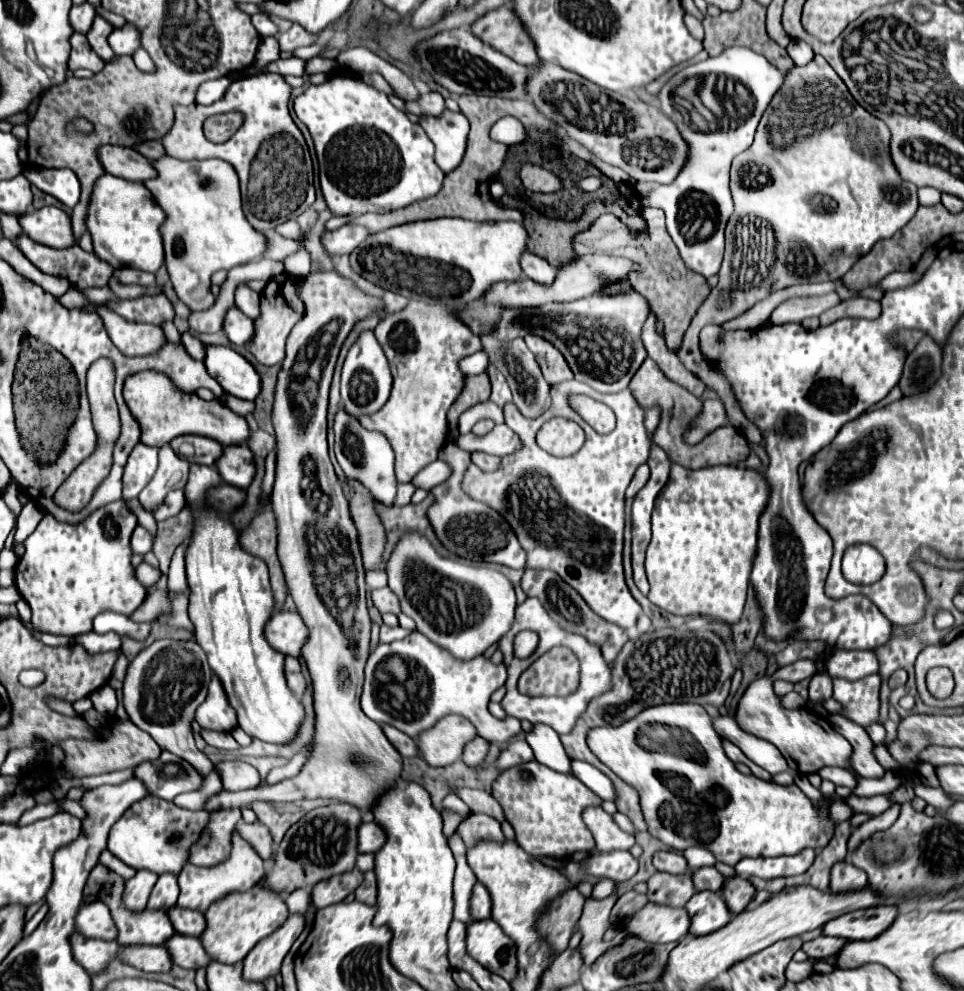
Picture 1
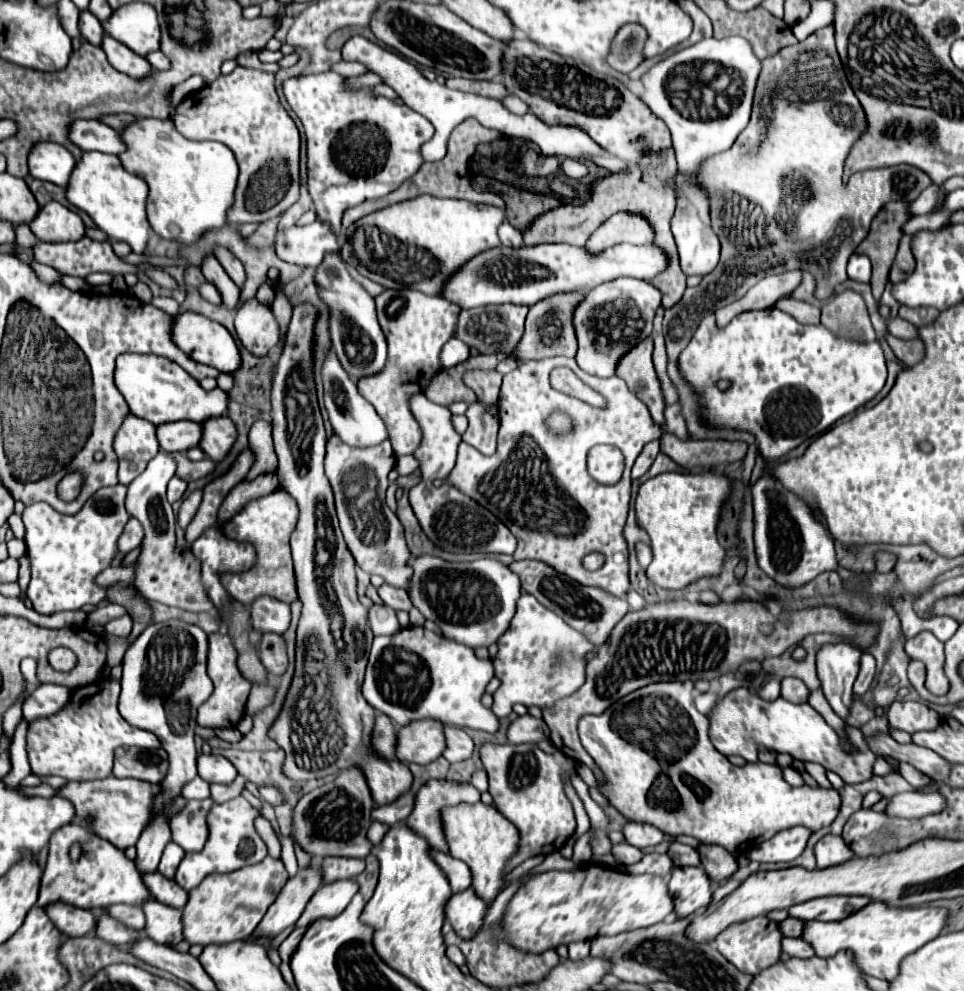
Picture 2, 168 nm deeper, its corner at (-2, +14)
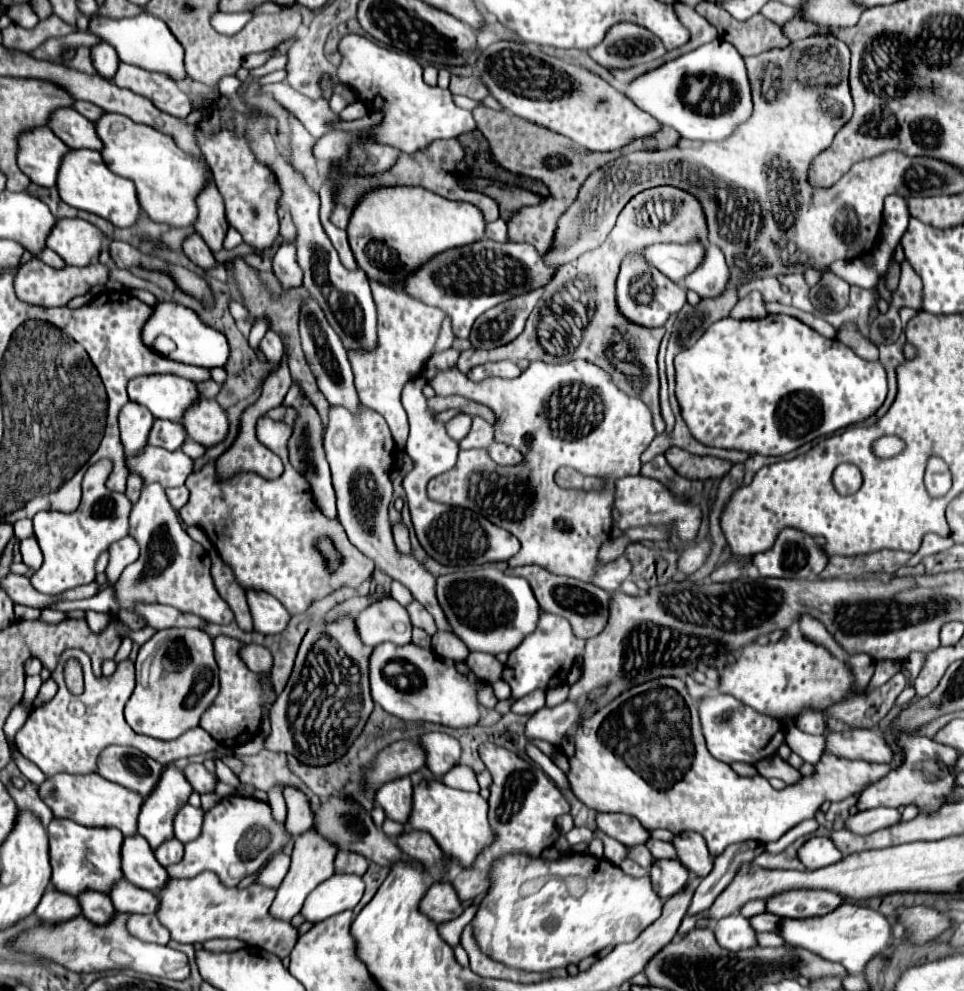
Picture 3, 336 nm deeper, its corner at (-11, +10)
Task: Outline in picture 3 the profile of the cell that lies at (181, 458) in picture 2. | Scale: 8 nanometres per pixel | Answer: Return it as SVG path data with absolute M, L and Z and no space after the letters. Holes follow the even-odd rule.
M147 447L147 451L135 459L127 457L127 467L139 473L147 483L161 483L167 487L181 487L193 473L193 459L179 451L167 451L161 447Z

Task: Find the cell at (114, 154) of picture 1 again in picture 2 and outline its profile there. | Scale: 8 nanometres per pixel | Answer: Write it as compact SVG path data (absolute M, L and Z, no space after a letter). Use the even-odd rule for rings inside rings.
M76 119L68 129L68 141L82 151L118 155L124 149L120 133L96 119Z

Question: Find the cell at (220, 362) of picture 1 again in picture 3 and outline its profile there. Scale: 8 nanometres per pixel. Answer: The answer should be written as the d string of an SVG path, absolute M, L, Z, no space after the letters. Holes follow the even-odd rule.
M159 303L153 309L151 319L143 327L143 341L147 345L153 345L153 341L161 335L169 337L177 345L177 349L167 355L173 361L181 361L181 363L197 365L197 367L207 367L207 369L227 365L227 357L229 357L227 337L223 337L223 333L217 333L217 329L203 325L199 315L195 311L191 311L189 307L183 307L177 303Z

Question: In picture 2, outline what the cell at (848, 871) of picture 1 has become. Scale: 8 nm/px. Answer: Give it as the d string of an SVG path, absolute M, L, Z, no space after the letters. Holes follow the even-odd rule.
M824 835L816 845L814 845L814 857L816 857L816 867L824 869L830 865L840 865L848 859L854 857L854 853L850 853L850 847L844 845L840 835Z

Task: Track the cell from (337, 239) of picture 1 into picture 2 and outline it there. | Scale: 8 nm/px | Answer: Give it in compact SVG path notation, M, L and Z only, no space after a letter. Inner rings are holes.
M314 221L306 227L276 229L276 255L300 267L318 267L326 251L338 251L340 243L328 225Z

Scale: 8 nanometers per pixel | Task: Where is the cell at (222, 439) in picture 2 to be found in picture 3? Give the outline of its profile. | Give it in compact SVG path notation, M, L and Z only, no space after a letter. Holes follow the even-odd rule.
M199 399L183 419L183 427L189 439L201 443L203 447L215 447L227 439L229 419L221 405L213 399Z

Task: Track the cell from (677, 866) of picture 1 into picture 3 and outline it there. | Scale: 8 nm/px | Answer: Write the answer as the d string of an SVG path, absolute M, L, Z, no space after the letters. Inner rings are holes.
M599 813L597 825L605 835L609 835L609 837L613 837L613 839L629 845L629 847L645 845L651 839L649 829L639 825L639 821L635 817L629 817L629 815Z

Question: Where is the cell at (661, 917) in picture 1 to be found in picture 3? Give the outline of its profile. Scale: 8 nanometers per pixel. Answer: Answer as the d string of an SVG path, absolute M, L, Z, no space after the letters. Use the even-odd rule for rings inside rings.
M573 853L559 861L507 855L493 867L493 883L473 919L475 939L485 955L515 969L549 971L579 963L607 945L637 939L663 911L649 875L631 877L593 855Z

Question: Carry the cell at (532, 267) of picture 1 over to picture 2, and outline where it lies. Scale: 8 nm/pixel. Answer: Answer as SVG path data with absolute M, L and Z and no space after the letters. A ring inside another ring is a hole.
M504 221L504 223L498 227L498 237L500 237L500 243L506 245L506 247L522 247L520 231L514 229L508 221Z

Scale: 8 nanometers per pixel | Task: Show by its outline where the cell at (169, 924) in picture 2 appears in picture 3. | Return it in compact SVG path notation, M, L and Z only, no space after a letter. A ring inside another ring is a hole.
M119 881L111 891L111 901L119 913L157 913L159 897L151 891L139 889L129 881Z

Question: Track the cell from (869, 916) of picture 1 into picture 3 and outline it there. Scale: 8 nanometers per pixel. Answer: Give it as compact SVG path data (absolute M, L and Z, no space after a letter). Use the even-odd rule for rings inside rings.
M787 891L767 901L767 911L787 919L823 917L843 905L845 899L833 891Z

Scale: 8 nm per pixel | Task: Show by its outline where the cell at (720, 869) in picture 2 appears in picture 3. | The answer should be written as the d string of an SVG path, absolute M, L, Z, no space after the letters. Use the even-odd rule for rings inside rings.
M685 831L685 833L675 837L673 845L675 845L677 853L679 853L679 861L683 865L687 865L687 869L693 875L707 877L707 873L711 873L713 857L711 857L711 853L707 849L707 841L703 841L703 837L699 837L699 833Z

